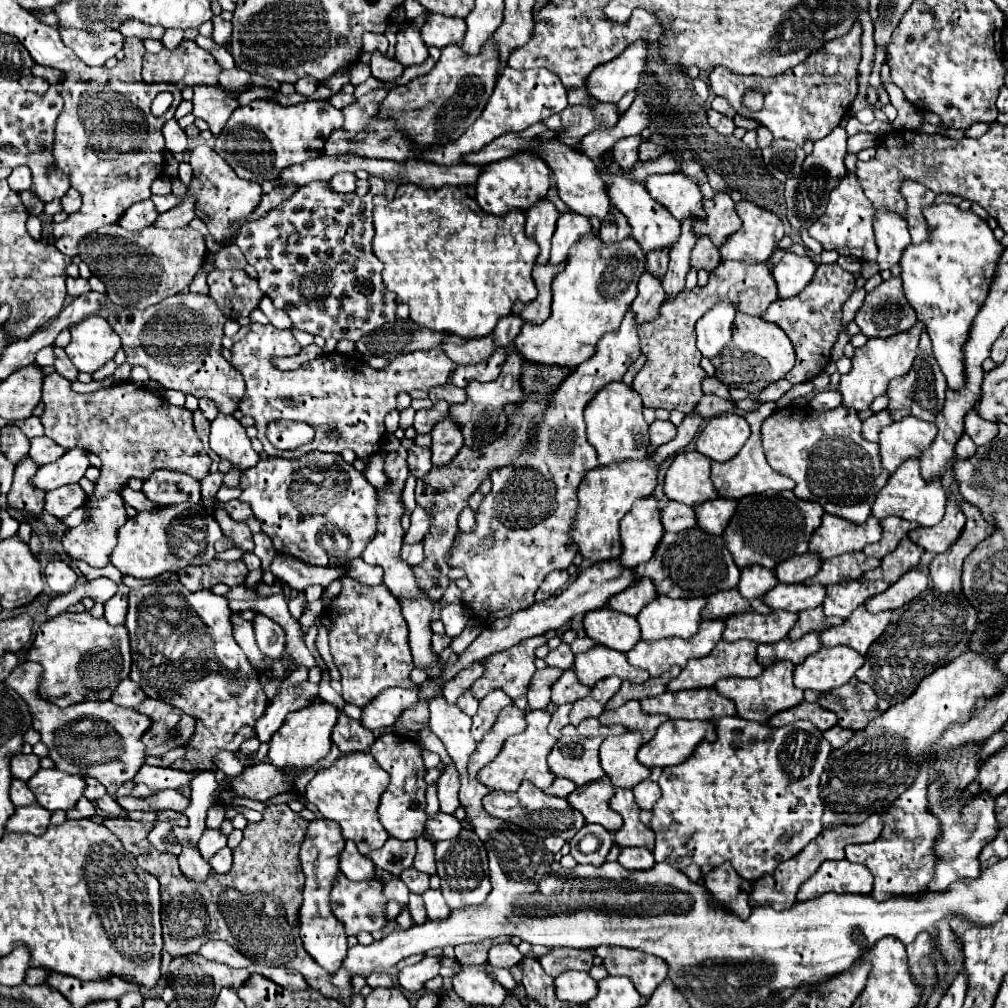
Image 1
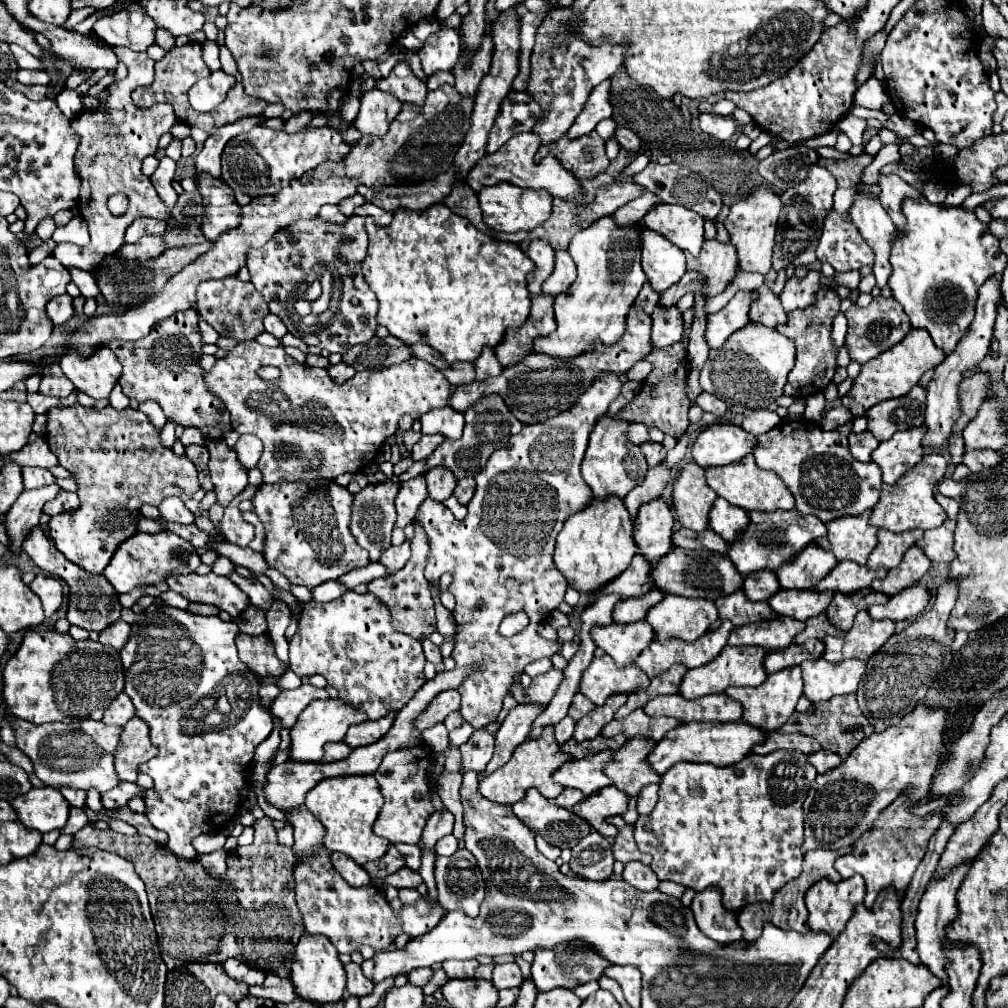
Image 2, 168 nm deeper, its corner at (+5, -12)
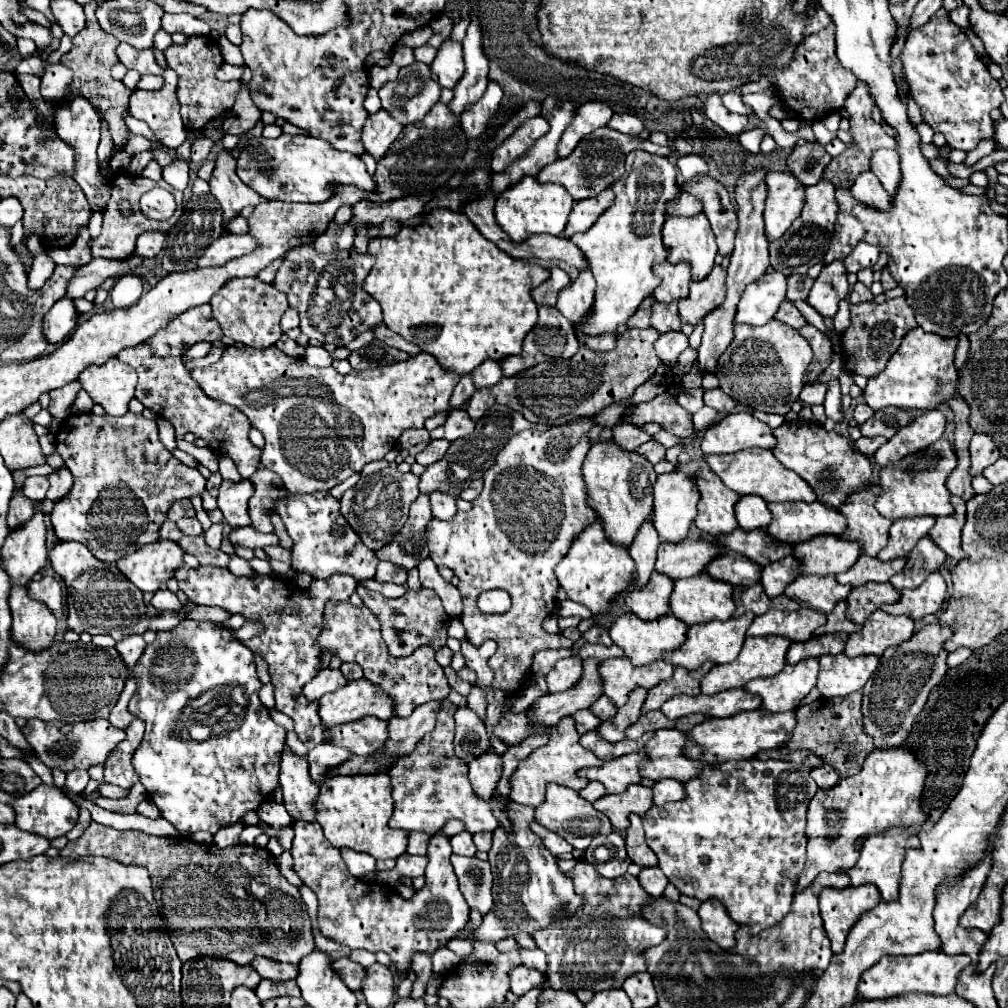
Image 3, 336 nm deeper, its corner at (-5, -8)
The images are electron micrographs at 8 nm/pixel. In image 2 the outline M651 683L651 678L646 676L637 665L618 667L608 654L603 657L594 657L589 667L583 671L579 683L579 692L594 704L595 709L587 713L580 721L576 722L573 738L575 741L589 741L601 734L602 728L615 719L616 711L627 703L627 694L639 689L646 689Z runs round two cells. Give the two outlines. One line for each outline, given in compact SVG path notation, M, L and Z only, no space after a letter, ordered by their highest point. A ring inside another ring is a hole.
M604 654L603 657L594 657L589 667L583 671L579 692L594 706L602 706L611 696L646 689L650 683L651 678L637 665L618 667L608 654Z
M619 693L617 695L609 697L602 706L595 706L595 709L593 711L590 711L590 713L587 713L580 721L576 722L575 731L573 734L573 738L575 741L589 741L591 739L595 739L601 734L602 728L608 723L611 723L613 719L615 719L616 711L622 705L627 703L627 694L625 693Z

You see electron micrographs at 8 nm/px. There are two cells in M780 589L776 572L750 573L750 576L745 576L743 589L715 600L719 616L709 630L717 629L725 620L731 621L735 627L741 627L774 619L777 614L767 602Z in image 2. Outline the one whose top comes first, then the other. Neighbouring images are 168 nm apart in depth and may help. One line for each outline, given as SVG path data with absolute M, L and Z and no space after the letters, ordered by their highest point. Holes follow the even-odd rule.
M771 571L750 573L750 576L745 576L743 582L743 593L749 601L768 602L780 589L776 572Z
M739 589L729 596L724 596L715 600L715 605L719 611L718 620L709 627L709 630L717 629L722 621L729 620L735 627L741 627L749 623L769 621L777 617L775 611L767 601L749 601Z

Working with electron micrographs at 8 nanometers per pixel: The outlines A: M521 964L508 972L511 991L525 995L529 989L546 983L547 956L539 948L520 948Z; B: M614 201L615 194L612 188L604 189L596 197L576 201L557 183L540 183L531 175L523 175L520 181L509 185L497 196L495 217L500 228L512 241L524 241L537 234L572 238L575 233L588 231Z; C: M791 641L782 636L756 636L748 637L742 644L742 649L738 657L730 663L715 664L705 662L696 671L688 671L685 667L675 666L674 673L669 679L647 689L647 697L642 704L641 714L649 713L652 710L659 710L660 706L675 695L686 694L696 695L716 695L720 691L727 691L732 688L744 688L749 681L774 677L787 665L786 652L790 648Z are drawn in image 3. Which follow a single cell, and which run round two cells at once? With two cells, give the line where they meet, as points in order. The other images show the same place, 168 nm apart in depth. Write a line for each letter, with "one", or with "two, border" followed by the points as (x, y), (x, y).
A: two, border (521, 964), (535, 967), (545, 977)
B: two, border (575, 200), (568, 213), (562, 234)
C: two, border (715, 664), (699, 681), (701, 693)

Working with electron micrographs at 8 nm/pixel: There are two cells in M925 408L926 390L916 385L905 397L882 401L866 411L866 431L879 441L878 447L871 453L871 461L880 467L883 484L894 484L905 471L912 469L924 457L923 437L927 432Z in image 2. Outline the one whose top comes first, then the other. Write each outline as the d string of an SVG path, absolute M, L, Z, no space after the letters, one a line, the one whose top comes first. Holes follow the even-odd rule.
M914 386L905 397L882 401L865 413L868 429L879 442L887 441L897 431L925 424L926 390Z
M925 424L897 431L887 441L881 441L871 453L871 461L881 469L883 484L894 484L898 478L912 469L924 457L923 437Z

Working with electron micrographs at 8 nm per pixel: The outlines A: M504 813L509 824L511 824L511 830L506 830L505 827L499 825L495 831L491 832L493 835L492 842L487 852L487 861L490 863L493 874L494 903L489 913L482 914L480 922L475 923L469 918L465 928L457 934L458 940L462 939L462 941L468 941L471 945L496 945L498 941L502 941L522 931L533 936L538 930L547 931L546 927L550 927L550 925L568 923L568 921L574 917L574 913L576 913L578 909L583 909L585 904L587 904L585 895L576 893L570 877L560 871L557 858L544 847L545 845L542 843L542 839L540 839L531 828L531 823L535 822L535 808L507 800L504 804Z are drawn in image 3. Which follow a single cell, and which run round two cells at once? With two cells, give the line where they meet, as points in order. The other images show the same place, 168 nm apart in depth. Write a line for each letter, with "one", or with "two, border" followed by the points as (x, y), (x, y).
A: one

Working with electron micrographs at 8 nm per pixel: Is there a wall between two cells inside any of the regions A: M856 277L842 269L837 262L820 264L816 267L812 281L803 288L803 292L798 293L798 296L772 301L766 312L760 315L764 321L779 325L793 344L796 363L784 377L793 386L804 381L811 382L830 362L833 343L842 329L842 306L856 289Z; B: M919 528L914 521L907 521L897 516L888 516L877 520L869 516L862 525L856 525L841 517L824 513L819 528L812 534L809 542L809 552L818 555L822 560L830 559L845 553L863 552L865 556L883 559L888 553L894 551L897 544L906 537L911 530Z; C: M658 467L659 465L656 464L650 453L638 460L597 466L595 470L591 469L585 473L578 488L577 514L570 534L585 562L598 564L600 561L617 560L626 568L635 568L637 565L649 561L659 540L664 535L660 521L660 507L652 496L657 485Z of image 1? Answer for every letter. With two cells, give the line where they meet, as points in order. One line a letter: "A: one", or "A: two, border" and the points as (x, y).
A: one
B: two, border (879, 520), (878, 523), (881, 527), (880, 538), (875, 542), (867, 544), (862, 551)
C: two, border (651, 496), (640, 499), (621, 518), (619, 522), (621, 552), (616, 559)

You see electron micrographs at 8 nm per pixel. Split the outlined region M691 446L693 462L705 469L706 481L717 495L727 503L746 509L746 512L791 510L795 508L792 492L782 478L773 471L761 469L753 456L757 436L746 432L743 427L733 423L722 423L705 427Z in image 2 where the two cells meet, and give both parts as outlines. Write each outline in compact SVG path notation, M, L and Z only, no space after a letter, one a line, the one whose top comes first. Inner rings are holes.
M733 423L705 427L691 446L691 457L697 465L707 468L721 467L753 454L757 436Z
M753 454L746 455L742 460L730 465L707 468L705 476L709 487L717 491L717 495L726 499L727 503L746 509L746 512L771 512L795 508L794 496L782 478L773 471L758 467Z

